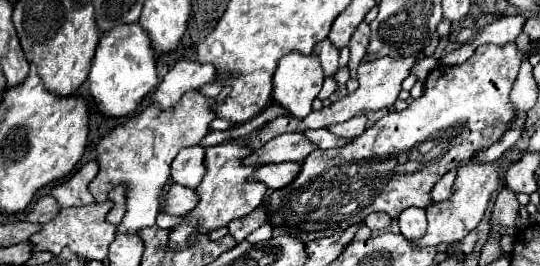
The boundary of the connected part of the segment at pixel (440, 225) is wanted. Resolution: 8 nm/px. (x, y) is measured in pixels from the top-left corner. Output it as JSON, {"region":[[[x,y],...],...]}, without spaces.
{"region":[[[512,151],[512,153],[506,153],[504,157],[500,157],[498,161],[494,163],[488,163],[488,165],[462,165],[458,169],[458,179],[452,187],[452,193],[448,197],[448,201],[442,201],[442,203],[434,203],[434,205],[428,205],[426,207],[426,217],[428,217],[428,229],[424,233],[424,237],[420,239],[414,239],[412,243],[416,247],[436,247],[440,243],[444,245],[450,245],[450,243],[456,243],[456,241],[462,241],[484,217],[486,213],[486,207],[488,207],[488,201],[492,197],[492,193],[498,189],[500,185],[500,169],[502,167],[508,167],[512,165],[514,161],[518,161],[518,153]]]}

